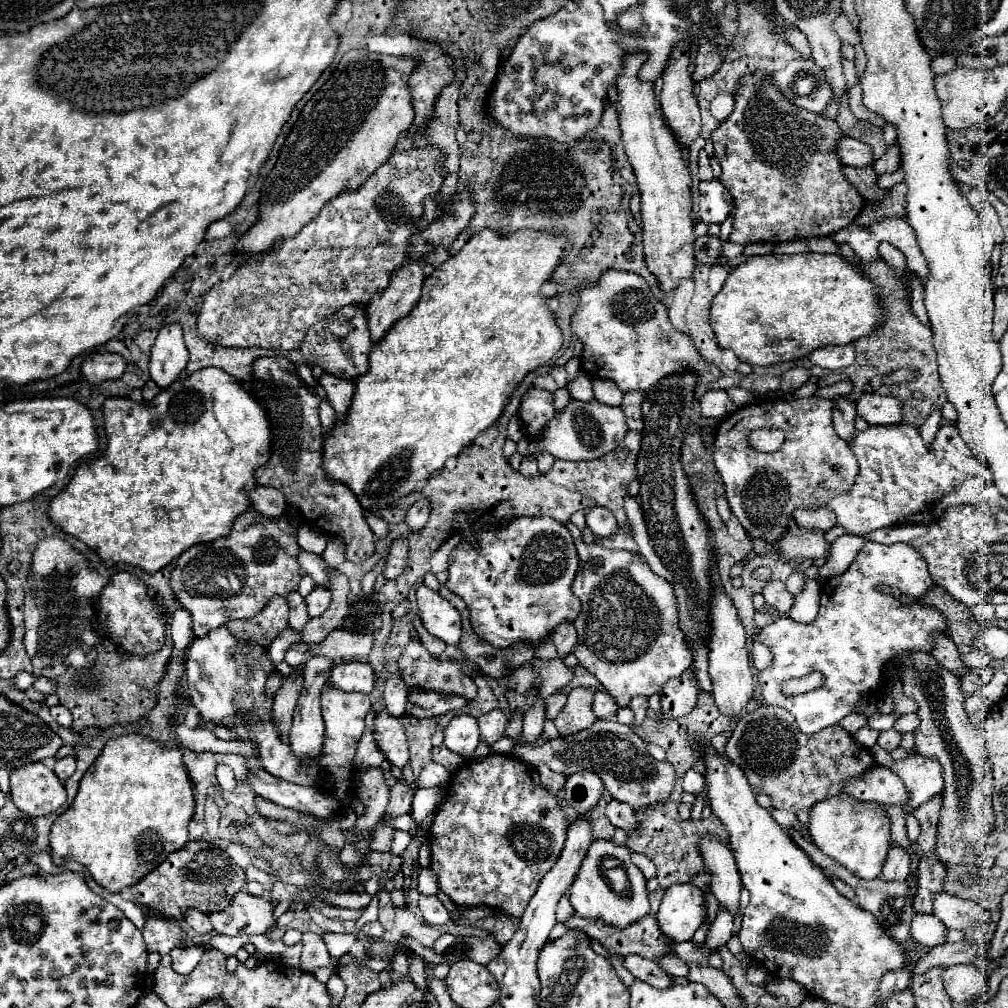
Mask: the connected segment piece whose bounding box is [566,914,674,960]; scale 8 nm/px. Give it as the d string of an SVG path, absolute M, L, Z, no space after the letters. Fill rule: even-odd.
M652 914L642 918L642 922L634 922L634 926L628 926L626 930L610 930L610 926L602 926L600 922L586 922L578 916L572 916L566 926L586 930L592 940L598 940L614 954L638 954L648 960L658 960L666 954L674 954L672 940L662 934Z

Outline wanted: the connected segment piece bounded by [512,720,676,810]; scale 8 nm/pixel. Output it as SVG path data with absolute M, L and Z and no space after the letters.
M596 720L590 728L582 730L580 734L554 738L536 748L514 746L512 754L532 766L546 764L550 770L560 772L564 776L570 776L578 770L594 770L602 778L612 798L630 804L634 810L666 802L676 782L676 768L666 760L654 760L646 750L646 742L640 736L636 736L630 726L618 722Z

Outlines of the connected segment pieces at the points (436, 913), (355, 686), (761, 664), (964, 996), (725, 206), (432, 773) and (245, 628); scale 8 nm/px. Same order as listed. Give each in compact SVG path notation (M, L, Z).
M420 896L418 908L420 908L424 920L432 926L440 926L440 924L446 924L450 920L448 910L444 908L444 904L436 896Z
M346 662L332 668L330 680L344 692L372 692L376 674L368 662Z
M752 642L752 660L756 670L764 670L766 666L770 666L770 652L760 642Z
M958 964L958 966L950 966L946 970L944 986L946 986L946 992L950 994L952 1002L962 1004L962 1002L974 1000L980 994L986 994L988 978L974 964Z
M718 178L712 182L700 182L698 206L698 216L706 224L722 224L734 212L730 192L722 186L722 182L718 182Z
M428 762L422 772L420 772L420 786L436 786L440 784L446 776L450 776L450 772L436 762Z
M272 598L266 610L258 612L250 620L230 620L230 632L240 640L252 640L260 646L270 646L278 634L288 626L288 600Z

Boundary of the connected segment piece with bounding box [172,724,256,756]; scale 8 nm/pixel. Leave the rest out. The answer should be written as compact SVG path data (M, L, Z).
M184 724L172 728L172 733L180 740L182 745L194 752L210 751L213 753L234 753L244 756L256 756L254 746L250 742L230 742L218 739L213 731L207 728L187 728Z

